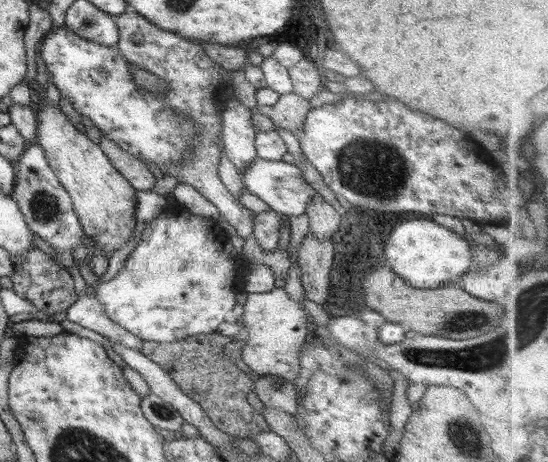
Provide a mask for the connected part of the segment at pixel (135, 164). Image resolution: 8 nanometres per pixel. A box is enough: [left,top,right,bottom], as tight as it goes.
[99,136,157,191]

